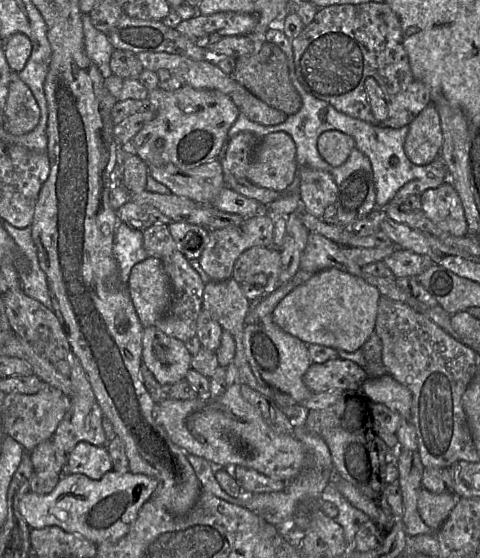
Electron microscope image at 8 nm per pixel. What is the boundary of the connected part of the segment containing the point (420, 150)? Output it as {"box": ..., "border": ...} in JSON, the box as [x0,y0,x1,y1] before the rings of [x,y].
{"box":[404,104,443,165],"border":[[[434,104],[423,109],[409,124],[404,151],[415,165],[427,165],[440,155],[443,143],[441,121]]]}

